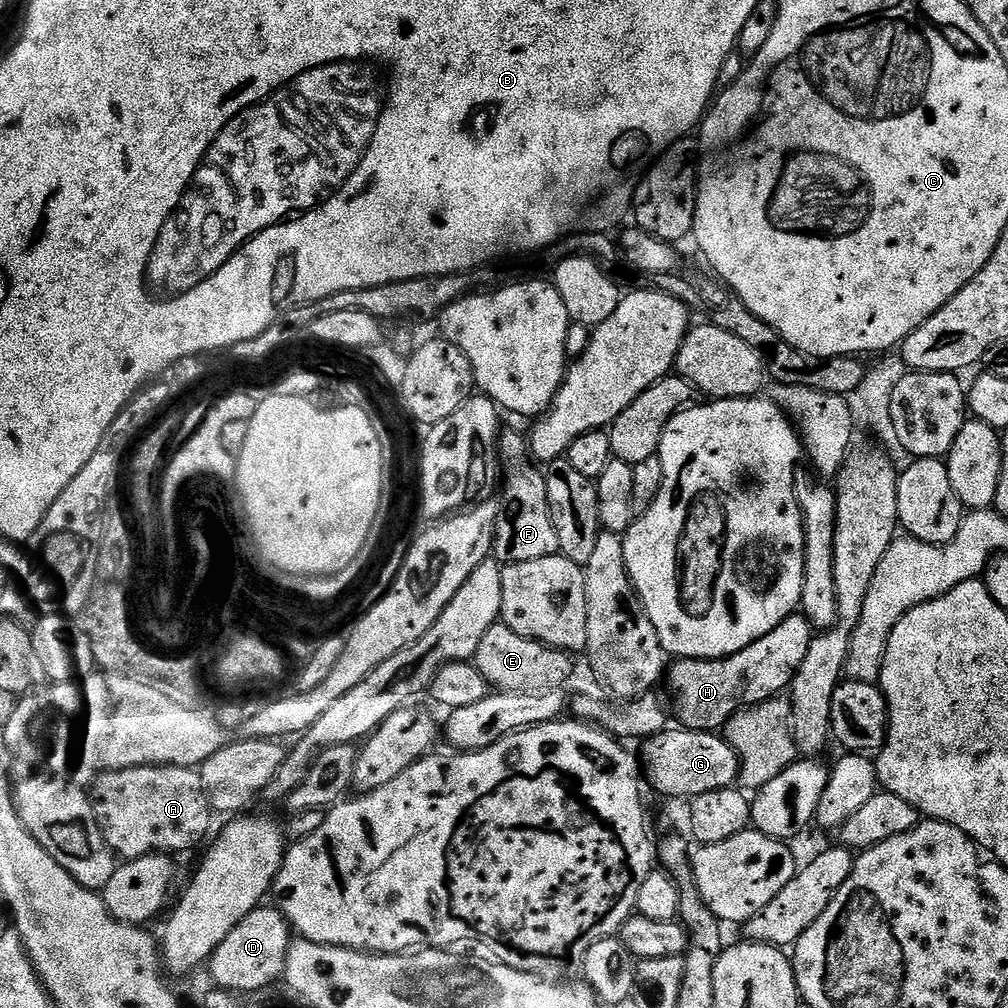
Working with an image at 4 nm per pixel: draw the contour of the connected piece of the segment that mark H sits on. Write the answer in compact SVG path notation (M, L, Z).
M793 614L787 616L778 627L770 630L770 634L759 636L750 646L746 646L741 652L734 653L733 656L724 656L721 660L692 660L680 658L675 661L676 665L671 665L667 673L667 683L672 683L672 688L676 691L676 704L674 700L674 716L676 716L683 727L699 732L716 732L723 729L728 721L741 711L744 699L748 699L749 705L755 706L763 704L765 700L770 700L781 695L780 691L787 689L796 676L798 666L802 666L802 658L806 658L806 650L810 650L814 627L803 614Z

